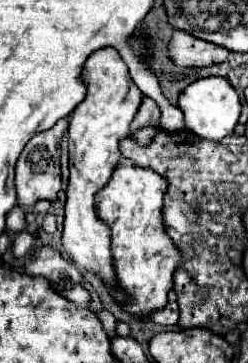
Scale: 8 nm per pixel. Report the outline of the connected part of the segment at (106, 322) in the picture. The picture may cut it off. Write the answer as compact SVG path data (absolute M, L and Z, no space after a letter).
M98 310L96 312L96 316L100 318L100 322L102 322L102 326L104 326L104 330L106 330L106 334L108 336L116 336L116 318L108 312L108 310Z

